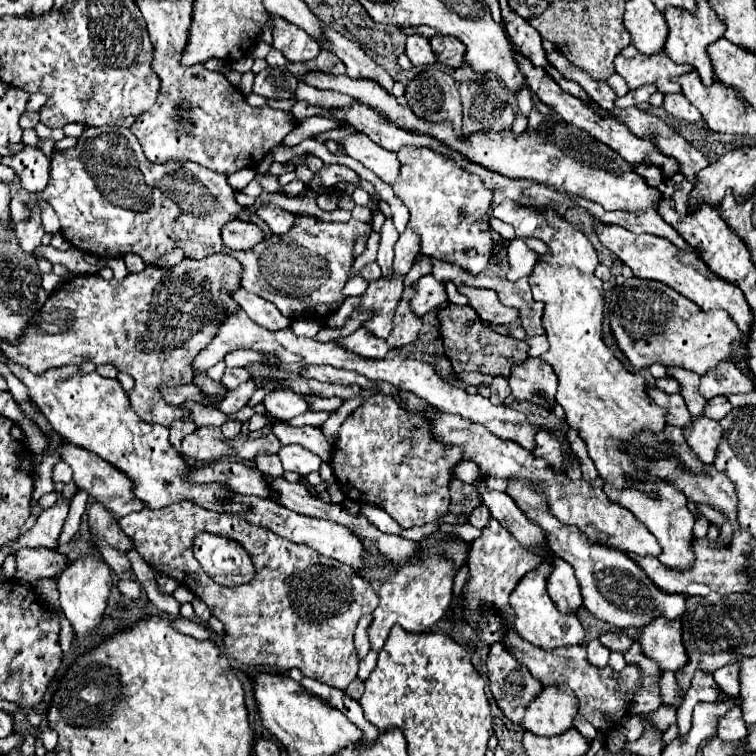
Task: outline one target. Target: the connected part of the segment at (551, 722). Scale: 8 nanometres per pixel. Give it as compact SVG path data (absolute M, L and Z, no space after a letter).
M546 686L542 690L540 696L536 696L528 710L526 710L526 716L522 720L522 726L538 736L556 736L556 734L562 734L570 728L574 728L574 718L578 714L578 698L576 694L570 690L570 688L562 688L562 686Z

